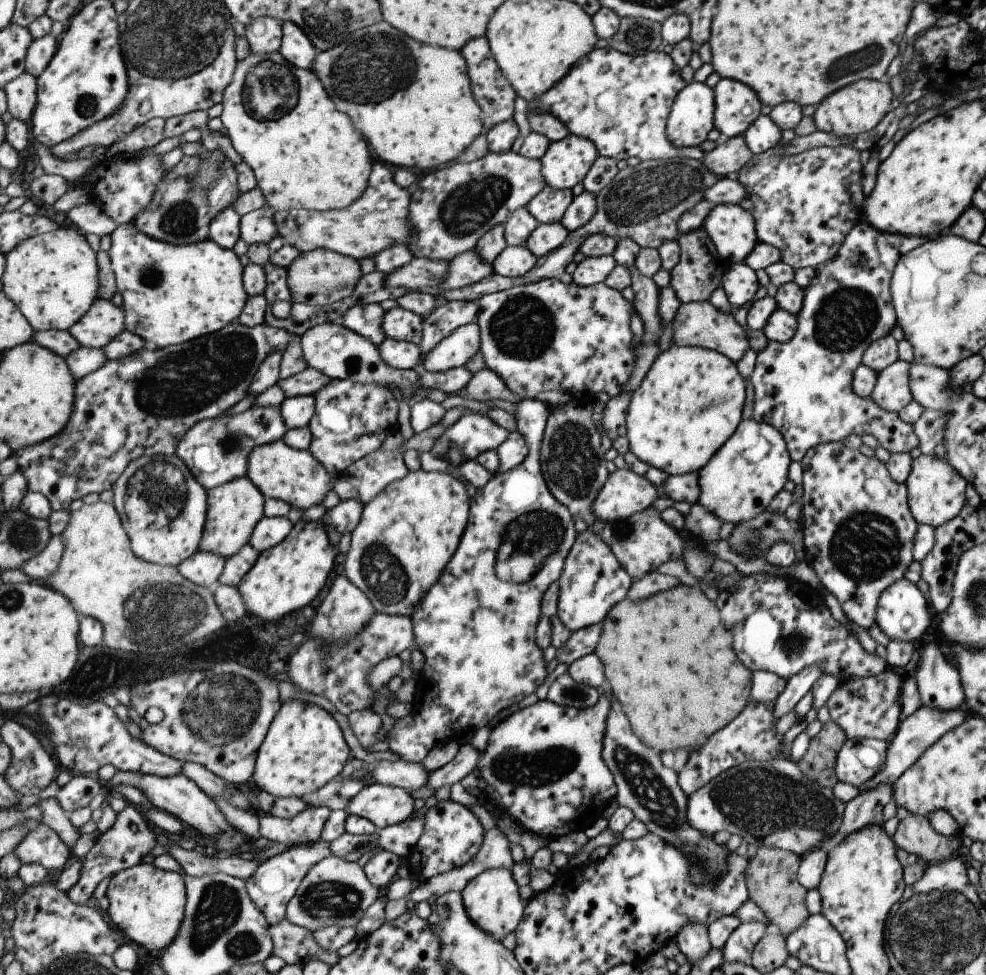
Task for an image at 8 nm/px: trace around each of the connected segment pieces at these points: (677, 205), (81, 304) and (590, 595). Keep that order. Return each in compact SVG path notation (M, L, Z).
M672 158L672 159L664 159L663 161L651 159L648 161L639 161L639 163L635 166L627 165L622 170L618 170L618 173L615 176L613 176L613 178L611 179L611 182L609 182L609 184L607 184L605 188L602 188L599 192L596 192L594 194L595 202L596 202L596 211L595 211L595 214L593 215L593 218L591 218L591 220L588 220L587 224L581 225L576 231L568 232L567 236L565 237L565 240L557 248L555 248L555 250L552 250L551 252L548 252L547 254L544 254L542 257L536 257L535 264L525 274L522 274L521 276L518 276L518 277L504 277L493 272L490 274L489 277L482 278L479 282L476 282L475 284L467 285L461 288L449 289L444 291L443 289L440 289L439 287L425 287L424 289L415 290L415 291L429 293L430 295L433 295L434 297L441 296L441 298L445 298L445 300L447 301L475 302L478 298L481 298L483 295L487 295L489 293L496 293L497 291L508 289L509 287L512 287L513 285L526 285L529 283L536 283L537 281L540 281L543 279L550 279L553 277L557 278L557 276L559 276L559 274L563 272L565 266L567 266L569 262L572 262L571 259L573 254L577 252L578 248L580 247L580 244L585 240L585 238L587 238L589 235L594 235L595 233L604 234L605 236L614 238L616 240L631 239L633 242L636 242L640 248L657 249L662 242L672 241L673 239L677 237L679 217L684 212L690 211L693 208L693 206L695 206L699 201L701 201L703 199L703 191L707 190L709 187L712 187L713 184L715 184L715 182L717 182L717 180L719 180L720 178L725 178L725 177L721 177L719 175L716 175L714 172L711 172L709 169L703 166L701 161L698 161L695 159L688 159L688 158Z
M59 228L55 232L30 238L5 255L6 271L2 288L24 312L36 331L70 331L99 300L100 268L98 252L91 248L85 234L76 228Z
M587 528L576 533L575 540L565 557L561 574L556 581L558 586L556 615L563 626L572 633L603 622L616 604L623 601L633 580L623 570L610 546L603 542L599 534Z

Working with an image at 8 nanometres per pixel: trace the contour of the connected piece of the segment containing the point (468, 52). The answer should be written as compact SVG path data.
M485 36L468 40L460 48L459 52L463 55L464 61L466 62L472 97L475 99L477 106L481 109L482 125L485 131L489 130L498 122L511 119L516 92L499 70Z

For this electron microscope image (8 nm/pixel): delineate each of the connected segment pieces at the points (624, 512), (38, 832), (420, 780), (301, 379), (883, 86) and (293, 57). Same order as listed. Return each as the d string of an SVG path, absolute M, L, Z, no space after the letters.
M626 467L615 469L614 472L608 474L601 490L599 490L595 500L592 502L594 520L599 518L599 520L607 522L613 519L624 519L632 514L652 508L651 504L658 498L655 489L656 485L647 481L643 476L629 471Z
M39 823L39 826L35 826L27 834L23 842L17 846L15 853L20 854L24 864L41 863L47 871L63 871L63 866L69 858L67 844L51 826L44 823Z
M400 759L396 762L382 760L370 768L375 783L401 787L405 790L419 790L425 786L429 772L421 763Z
M309 366L307 370L299 374L280 379L279 387L283 390L285 398L301 395L316 395L323 385L333 379L324 372Z
M859 79L825 97L811 117L817 131L834 134L836 137L853 137L871 130L889 111L893 98L887 81Z
M291 20L284 21L284 40L280 53L295 66L312 70L319 54L305 31Z

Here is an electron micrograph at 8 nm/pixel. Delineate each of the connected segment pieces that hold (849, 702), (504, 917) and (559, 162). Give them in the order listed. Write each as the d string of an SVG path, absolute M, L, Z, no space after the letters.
M887 667L870 677L854 677L839 683L825 701L830 721L834 722L847 739L877 739L890 741L899 726L900 686L902 679Z
M484 870L481 874L466 882L460 892L465 914L479 930L500 942L509 932L515 930L524 913L517 888L512 873L508 870Z
M569 133L561 140L550 142L540 156L540 173L552 189L571 189L583 180L593 164L596 148L588 138Z

